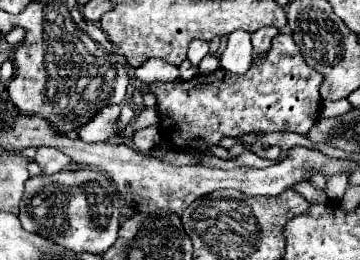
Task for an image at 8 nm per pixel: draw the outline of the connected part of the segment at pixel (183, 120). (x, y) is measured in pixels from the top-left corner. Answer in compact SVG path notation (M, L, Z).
M277 34L271 42L271 50L261 56L261 60L253 60L251 68L245 74L233 74L229 70L217 70L213 76L195 76L191 80L173 80L173 82L153 82L149 84L149 92L157 98L157 112L161 118L161 134L165 142L179 150L189 152L195 158L213 156L209 150L197 146L197 142L205 142L207 146L219 144L223 138L239 138L243 134L267 134L267 132L299 132L307 134L313 124L321 116L321 82L323 74L309 68L293 42L291 34Z

